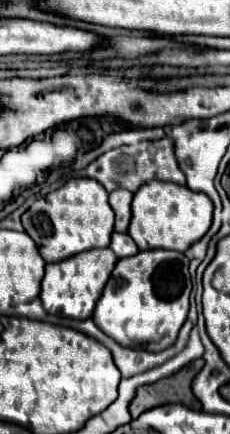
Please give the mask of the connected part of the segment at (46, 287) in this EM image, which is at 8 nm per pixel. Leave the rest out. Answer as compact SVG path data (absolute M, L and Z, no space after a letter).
M90 249L68 257L58 263L46 265L46 275L42 279L42 293L40 301L44 309L52 315L62 315L68 319L88 319L94 313L96 301L100 299L104 285L116 265L118 257L114 257L112 249Z

